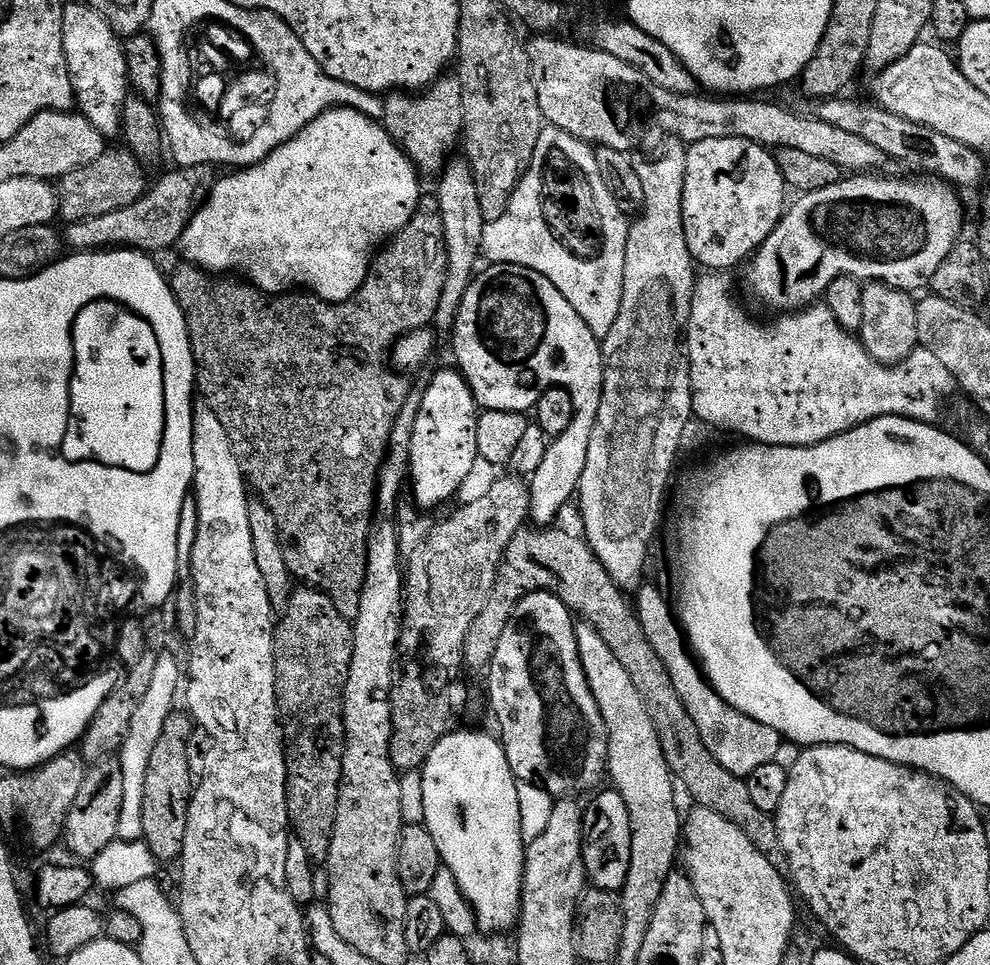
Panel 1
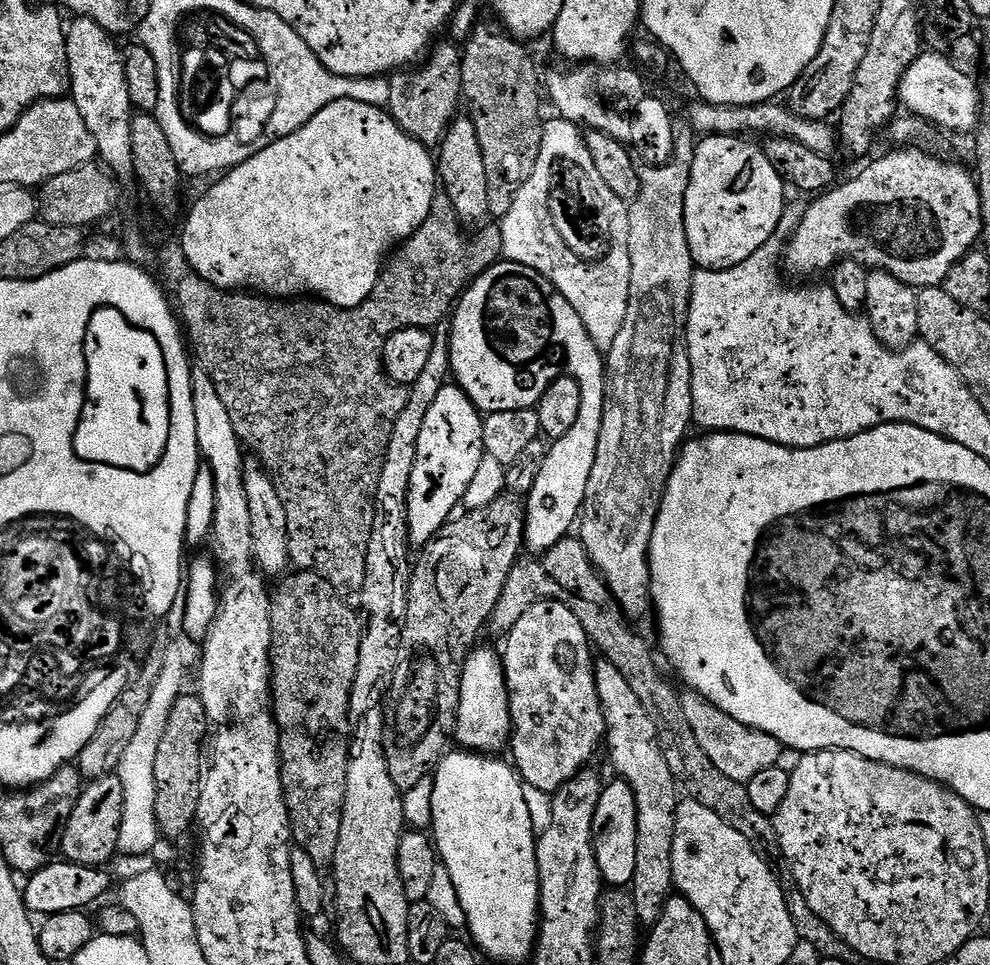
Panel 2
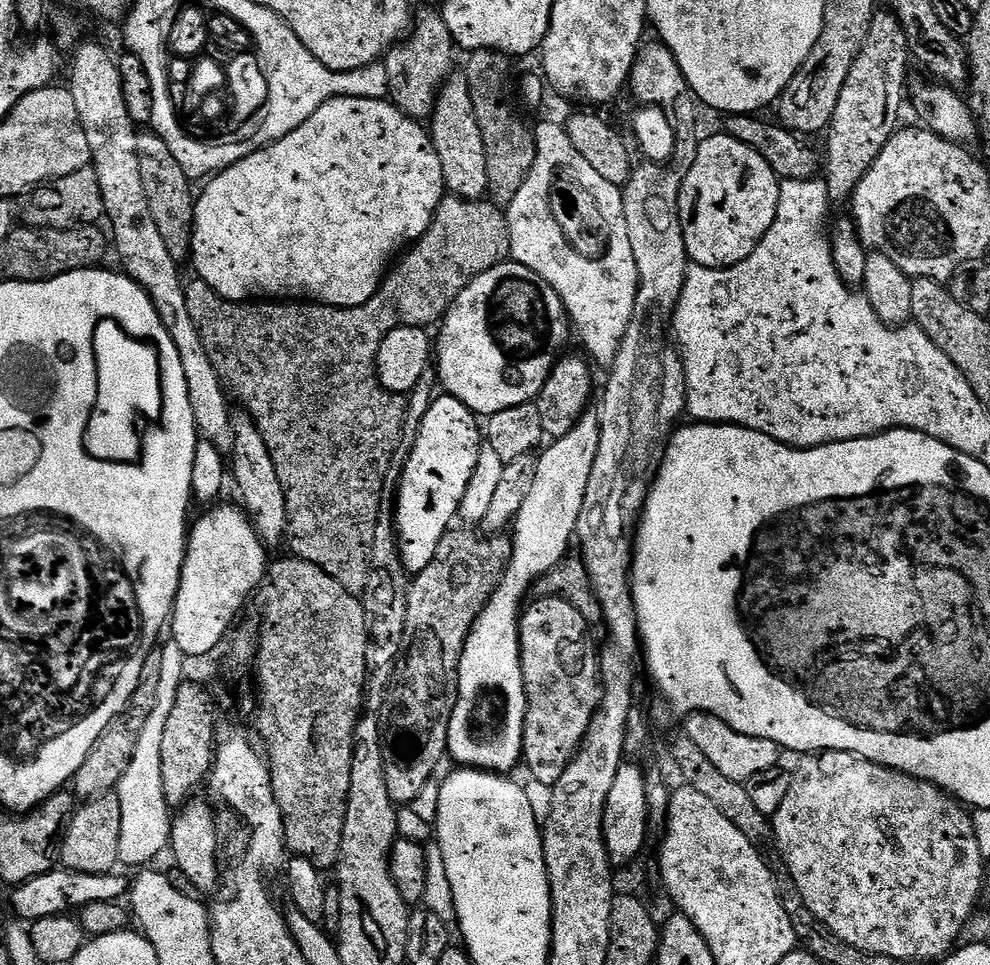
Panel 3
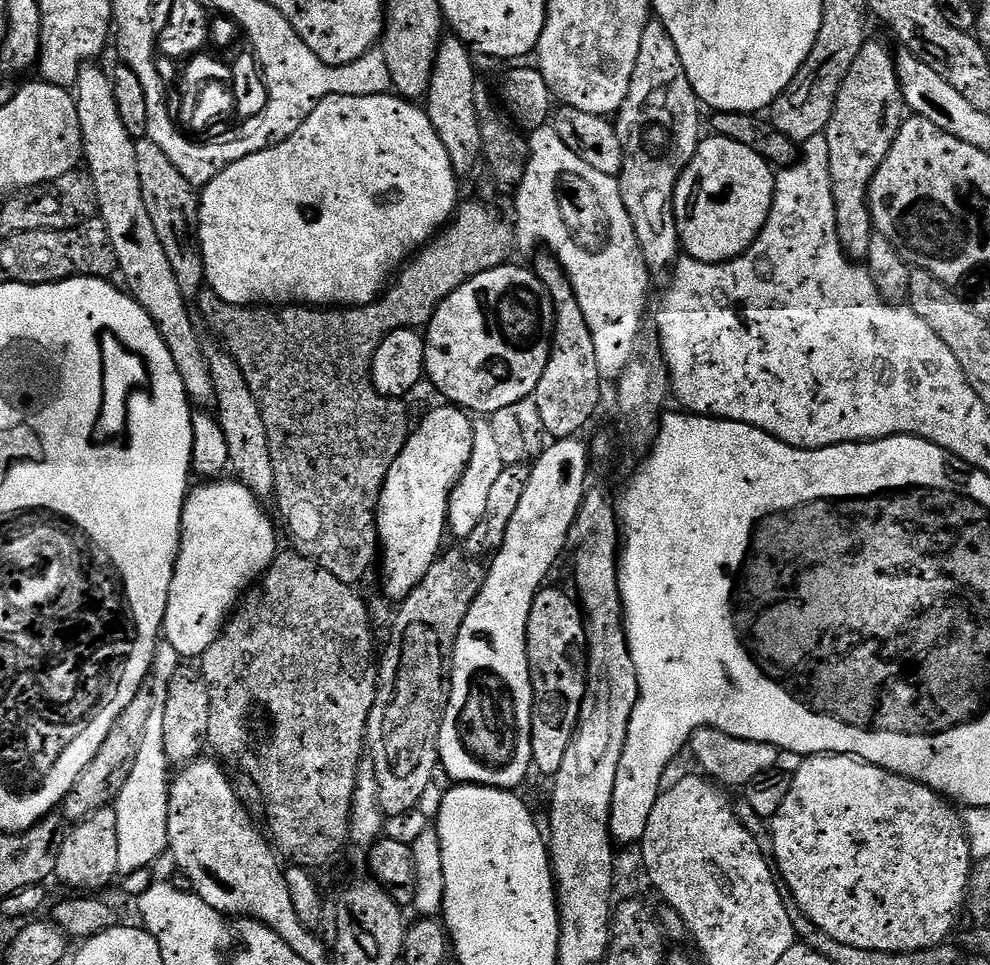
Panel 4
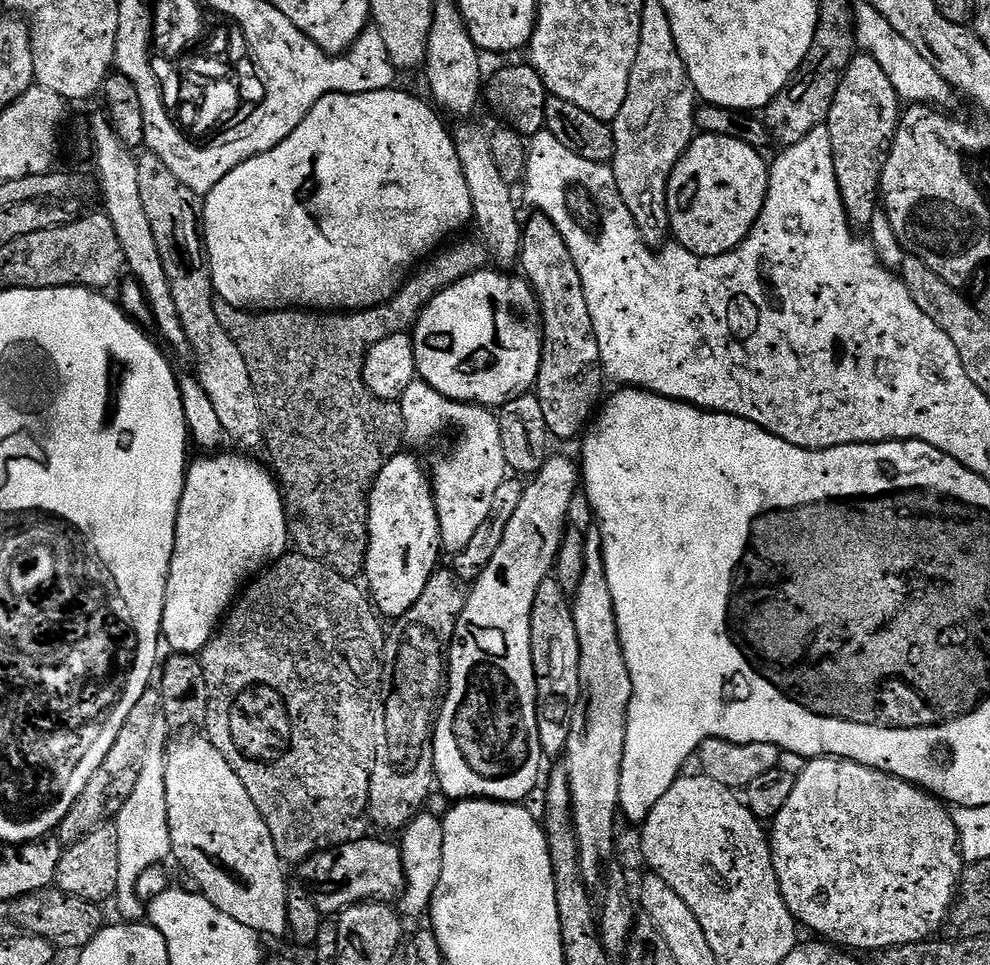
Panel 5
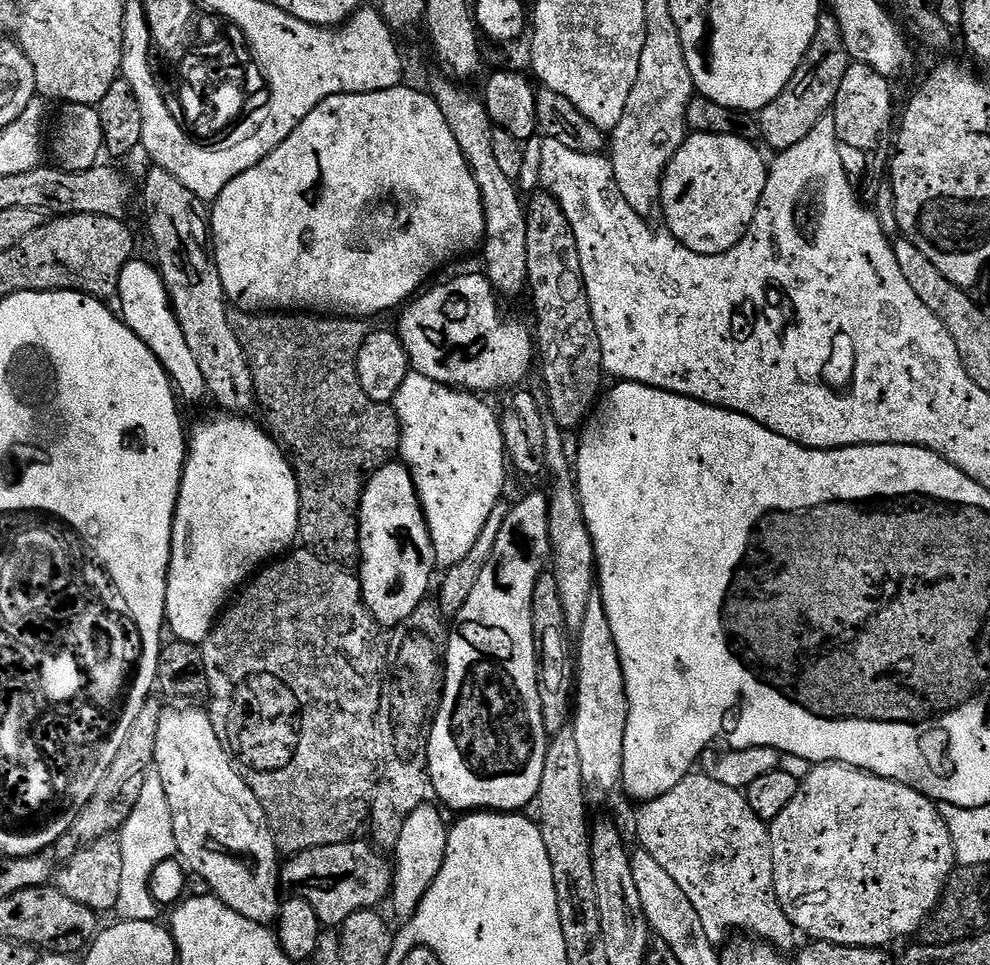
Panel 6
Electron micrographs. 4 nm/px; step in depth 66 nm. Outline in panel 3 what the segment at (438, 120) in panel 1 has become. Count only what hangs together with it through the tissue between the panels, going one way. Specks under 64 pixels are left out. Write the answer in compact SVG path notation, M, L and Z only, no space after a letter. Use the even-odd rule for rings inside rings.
M435 7L428 8L425 12L417 11L414 23L403 37L402 43L389 48L383 57L388 83L387 99L412 120L427 121L436 105L440 87L453 75L452 63L455 62L456 55L457 46L439 11Z

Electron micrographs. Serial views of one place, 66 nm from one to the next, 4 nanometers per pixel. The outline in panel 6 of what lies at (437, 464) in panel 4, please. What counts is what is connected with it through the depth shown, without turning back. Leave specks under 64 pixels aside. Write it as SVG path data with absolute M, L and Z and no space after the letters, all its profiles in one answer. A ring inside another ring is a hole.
M400 462L382 465L370 477L360 499L360 589L377 624L391 630L429 599L432 571L438 565L428 523L412 481Z

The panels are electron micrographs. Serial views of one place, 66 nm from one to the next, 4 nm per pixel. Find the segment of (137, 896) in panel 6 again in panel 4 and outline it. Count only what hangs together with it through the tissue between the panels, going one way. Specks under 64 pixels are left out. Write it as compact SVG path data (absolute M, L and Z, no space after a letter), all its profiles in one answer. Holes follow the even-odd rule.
M163 707L156 708L146 722L146 734L142 737L142 750L138 750L138 762L126 778L120 795L114 801L118 814L118 866L121 873L142 870L155 865L160 855L165 855L168 846L168 790L170 765L166 758L166 742L162 738Z

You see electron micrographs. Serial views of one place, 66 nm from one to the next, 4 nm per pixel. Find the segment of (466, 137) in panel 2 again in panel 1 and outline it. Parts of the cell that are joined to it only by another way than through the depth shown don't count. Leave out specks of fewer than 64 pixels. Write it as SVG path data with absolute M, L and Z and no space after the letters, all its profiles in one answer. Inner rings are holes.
M449 159L444 165L443 172L438 176L440 189L435 189L434 192L442 214L444 241L448 251L448 274L432 324L435 331L444 338L451 337L456 327L456 315L460 313L462 306L462 298L477 275L476 263L482 260L482 234L486 223L482 218L482 205L478 202L478 186L472 173L472 165L467 159L456 159Z

